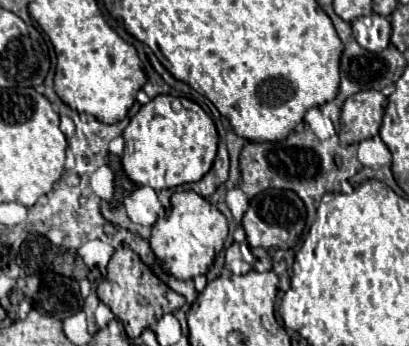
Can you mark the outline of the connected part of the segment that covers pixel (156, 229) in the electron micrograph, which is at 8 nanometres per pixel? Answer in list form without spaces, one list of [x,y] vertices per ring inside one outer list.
[[[192,190],[172,194],[170,212],[152,226],[150,246],[164,268],[178,280],[192,280],[198,274],[206,274],[214,256],[222,250],[228,236],[226,216],[210,204],[206,198],[198,196]]]

